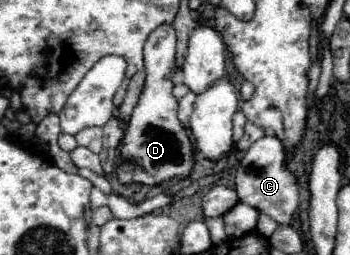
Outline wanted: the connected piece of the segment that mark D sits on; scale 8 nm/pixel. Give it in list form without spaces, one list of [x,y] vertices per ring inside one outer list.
[[[159,26],[149,34],[145,42],[145,86],[139,102],[125,126],[123,142],[119,148],[121,164],[117,166],[117,178],[121,184],[145,184],[157,186],[173,178],[189,178],[195,166],[195,146],[189,140],[187,128],[177,118],[177,98],[173,96],[173,72],[175,66],[175,30],[173,26]]]

